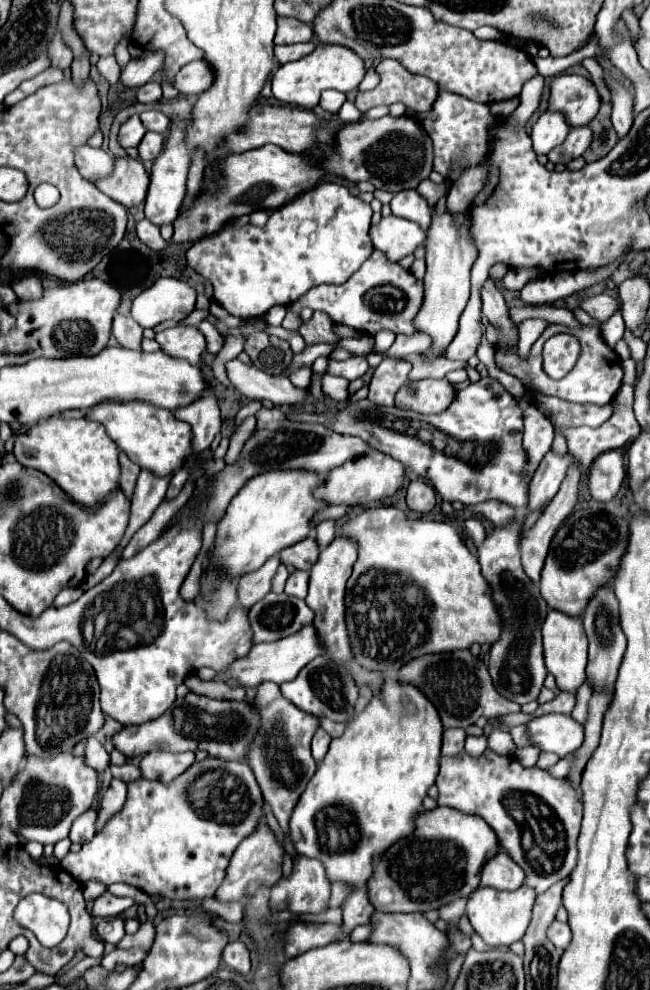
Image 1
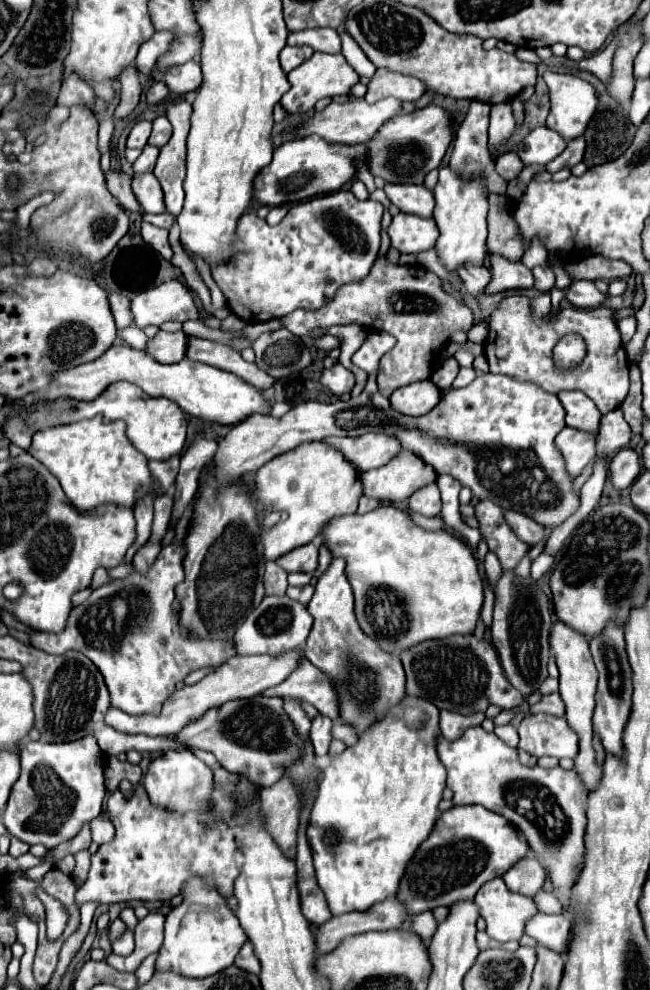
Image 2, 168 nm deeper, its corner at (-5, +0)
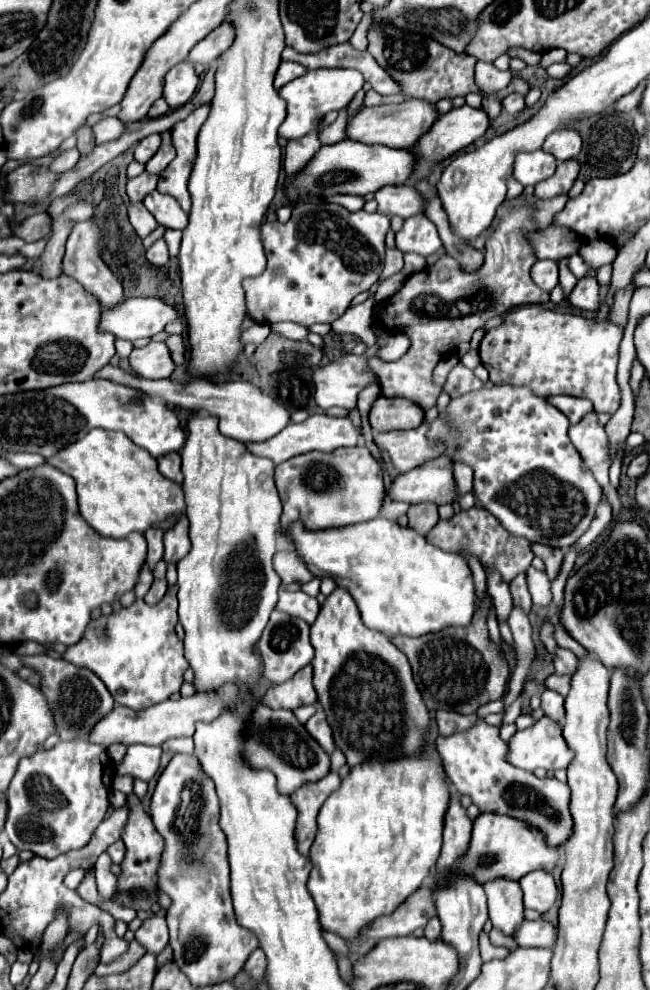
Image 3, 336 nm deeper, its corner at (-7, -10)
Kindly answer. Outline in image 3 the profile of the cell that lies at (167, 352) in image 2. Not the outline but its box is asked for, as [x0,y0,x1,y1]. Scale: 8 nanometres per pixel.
[130,342,176,378]

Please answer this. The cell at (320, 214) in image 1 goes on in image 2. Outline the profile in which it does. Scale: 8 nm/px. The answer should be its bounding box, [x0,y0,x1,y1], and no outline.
[212,190,384,322]

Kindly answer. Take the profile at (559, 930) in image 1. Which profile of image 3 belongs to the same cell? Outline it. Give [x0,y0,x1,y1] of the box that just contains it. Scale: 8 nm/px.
[514,920,556,948]

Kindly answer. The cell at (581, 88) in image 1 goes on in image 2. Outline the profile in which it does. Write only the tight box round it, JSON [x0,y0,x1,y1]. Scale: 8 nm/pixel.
[544,72,598,140]

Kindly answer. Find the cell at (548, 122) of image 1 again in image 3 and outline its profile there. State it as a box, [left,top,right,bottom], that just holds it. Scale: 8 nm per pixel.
[514,150,556,184]

